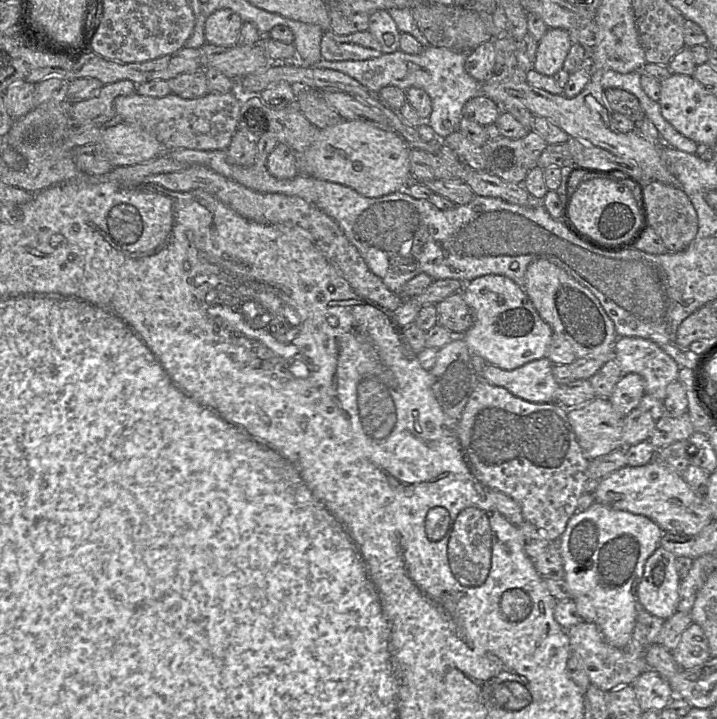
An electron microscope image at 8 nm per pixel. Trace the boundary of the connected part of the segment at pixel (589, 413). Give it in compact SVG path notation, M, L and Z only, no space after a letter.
M595 397L576 408L566 408L576 439L589 460L623 447L623 418L608 398Z

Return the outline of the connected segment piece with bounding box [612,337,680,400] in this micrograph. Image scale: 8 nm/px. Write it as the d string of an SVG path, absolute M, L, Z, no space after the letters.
M618 337L612 357L623 374L639 374L644 380L645 394L659 400L665 399L667 386L678 380L678 364L650 340L640 337Z

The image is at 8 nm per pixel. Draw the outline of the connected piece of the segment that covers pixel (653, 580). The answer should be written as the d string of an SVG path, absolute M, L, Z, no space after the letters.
M662 546L647 559L636 587L639 607L663 620L677 612L680 578L676 556Z

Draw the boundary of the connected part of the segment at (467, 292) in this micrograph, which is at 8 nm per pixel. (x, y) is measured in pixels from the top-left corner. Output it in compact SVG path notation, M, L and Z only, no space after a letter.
M484 275L464 283L460 292L474 317L473 325L461 335L472 355L478 355L488 364L505 370L514 370L531 361L546 357L554 333L541 319L525 291L513 280L502 275Z

